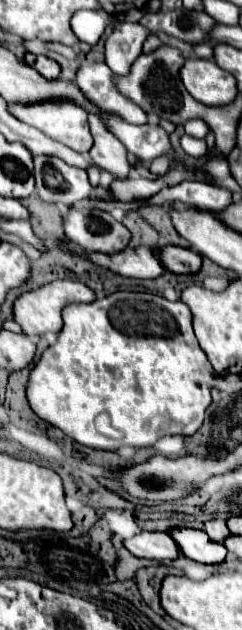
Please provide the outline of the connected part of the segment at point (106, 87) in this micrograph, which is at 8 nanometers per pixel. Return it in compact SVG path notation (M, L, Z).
M90 64L80 66L76 74L76 84L92 100L92 104L100 104L104 112L116 112L116 116L124 116L128 124L148 124L146 112L132 104L114 84L114 72L106 64Z

